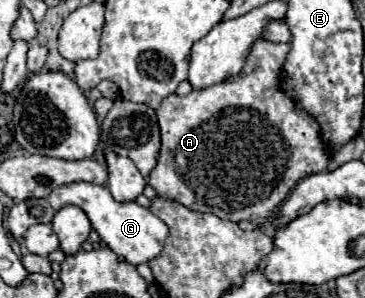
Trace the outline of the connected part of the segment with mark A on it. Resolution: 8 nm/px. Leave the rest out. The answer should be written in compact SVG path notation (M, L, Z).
M259 40L253 44L243 72L209 88L193 90L187 96L171 94L157 108L157 122L161 128L161 152L157 166L147 182L157 190L157 196L179 202L189 210L209 212L223 220L249 220L263 224L275 208L287 198L289 190L309 174L327 170L329 156L323 152L319 140L319 126L305 112L301 112L283 92L279 92L279 76L289 44L275 44Z

